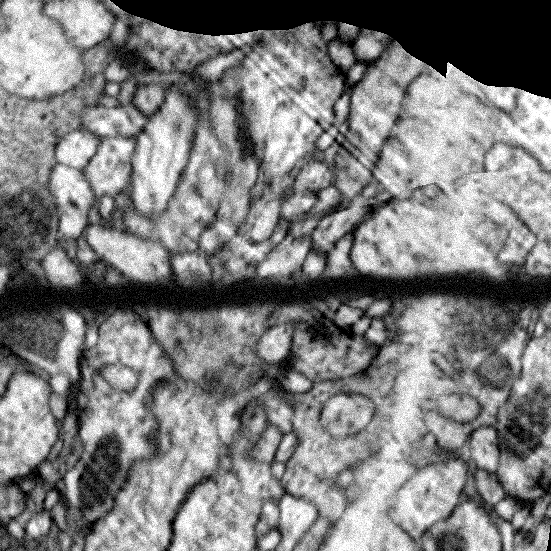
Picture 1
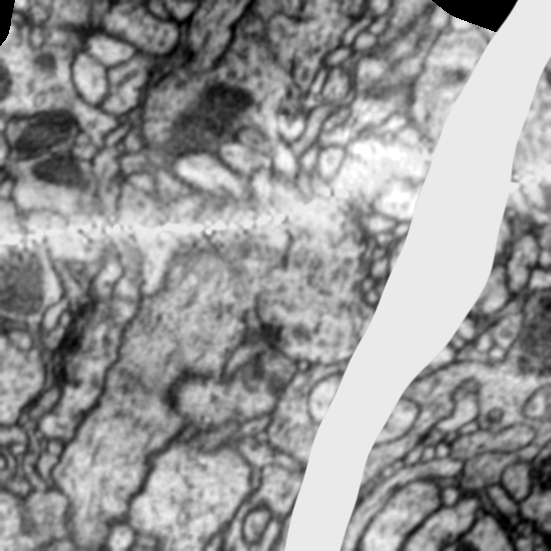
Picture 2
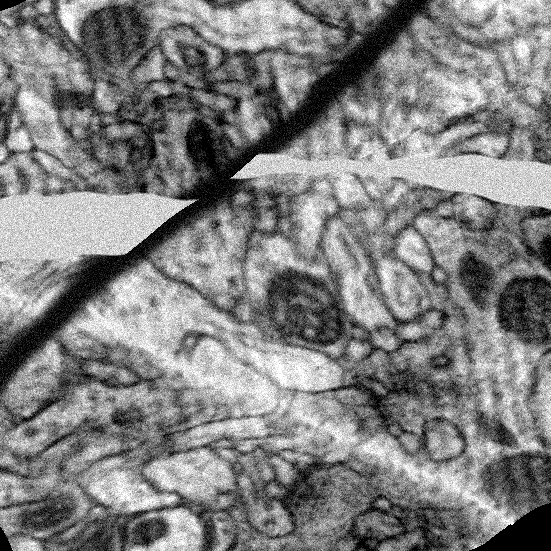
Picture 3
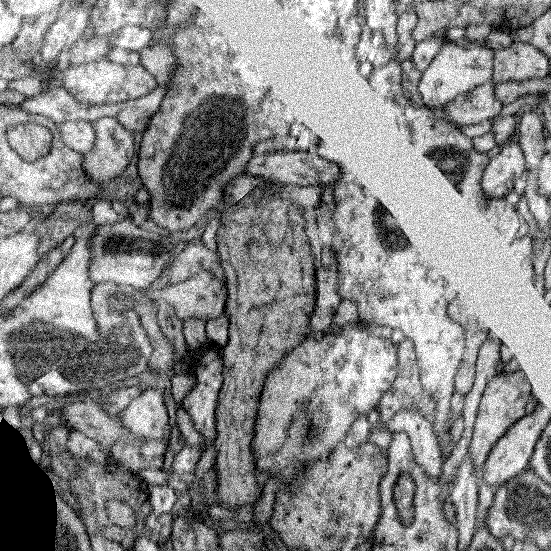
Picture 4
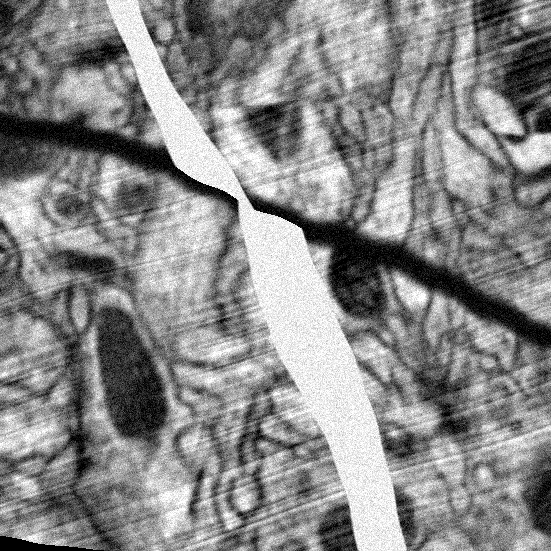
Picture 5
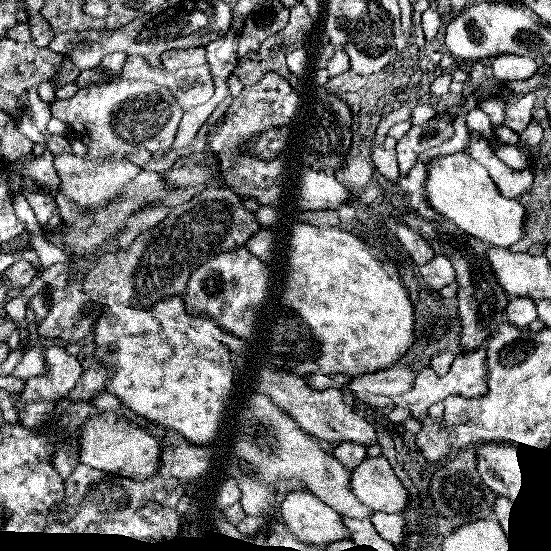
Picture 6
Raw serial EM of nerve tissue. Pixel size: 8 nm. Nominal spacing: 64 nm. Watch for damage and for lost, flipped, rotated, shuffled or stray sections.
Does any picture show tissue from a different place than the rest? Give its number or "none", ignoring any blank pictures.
6

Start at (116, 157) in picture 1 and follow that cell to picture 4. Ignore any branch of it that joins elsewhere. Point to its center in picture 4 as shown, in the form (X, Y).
(115, 147)

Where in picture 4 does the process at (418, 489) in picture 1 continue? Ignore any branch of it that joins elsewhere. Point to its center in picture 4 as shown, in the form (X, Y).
(512, 455)

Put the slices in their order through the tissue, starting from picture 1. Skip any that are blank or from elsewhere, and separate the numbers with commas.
1, 2, 4, 5, 3

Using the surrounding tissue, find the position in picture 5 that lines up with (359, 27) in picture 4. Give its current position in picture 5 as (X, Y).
(222, 474)

